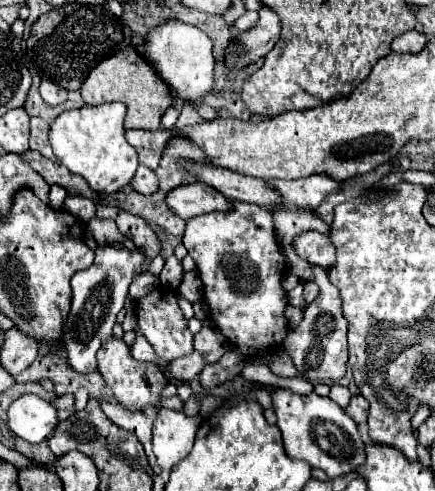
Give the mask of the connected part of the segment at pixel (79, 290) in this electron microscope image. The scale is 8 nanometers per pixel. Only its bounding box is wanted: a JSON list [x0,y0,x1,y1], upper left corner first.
[63,243,147,373]

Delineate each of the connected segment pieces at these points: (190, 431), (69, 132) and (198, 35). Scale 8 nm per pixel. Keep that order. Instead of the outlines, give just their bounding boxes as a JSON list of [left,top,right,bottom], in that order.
[[153,409,199,473],[49,103,137,193],[137,21,213,101]]

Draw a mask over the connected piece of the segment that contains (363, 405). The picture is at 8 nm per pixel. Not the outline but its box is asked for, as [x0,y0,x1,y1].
[345,395,369,423]

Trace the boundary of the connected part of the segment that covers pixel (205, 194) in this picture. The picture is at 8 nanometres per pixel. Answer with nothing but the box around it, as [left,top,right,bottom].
[165,183,229,219]

